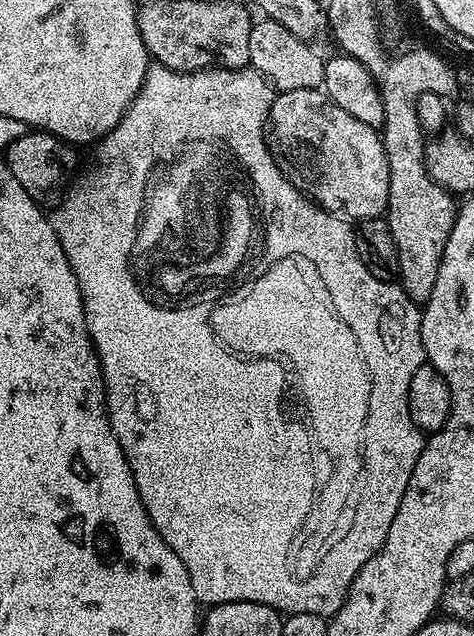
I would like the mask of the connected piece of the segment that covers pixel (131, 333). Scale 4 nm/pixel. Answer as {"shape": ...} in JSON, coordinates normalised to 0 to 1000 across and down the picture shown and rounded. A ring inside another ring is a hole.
{"shape":[[[323,101],[310,108],[306,126],[297,132],[289,151],[276,159],[276,167],[264,176],[264,182],[234,203],[232,211],[219,214],[207,225],[209,256],[169,283],[167,292],[143,291],[139,294],[143,299],[141,307],[133,311],[133,319],[116,332],[105,332],[103,341],[120,365],[120,377],[129,377],[129,390],[137,390],[137,403],[154,421],[154,434],[162,434],[162,447],[171,453],[175,483],[184,492],[188,528],[196,535],[200,552],[209,555],[209,571],[217,580],[217,602],[226,618],[226,653],[234,662],[234,671],[264,711],[264,723],[281,742],[281,755],[289,761],[297,792],[306,792],[306,805],[314,811],[323,830],[331,830],[340,849],[348,849],[348,855],[357,855],[357,862],[365,862],[365,868],[373,868],[382,887],[390,887],[390,899],[399,899],[399,918],[407,918],[411,945],[437,956],[464,953],[477,947],[551,945],[599,967],[652,962],[654,965],[705,969],[724,954],[736,925],[749,907],[762,899],[762,893],[770,893],[770,887],[812,855],[812,843],[821,843],[821,824],[829,824],[829,811],[838,811],[838,799],[846,799],[846,783],[854,780],[854,767],[863,767],[871,736],[892,709],[895,678],[880,675],[863,654],[863,623],[871,618],[873,608],[867,605],[876,601],[876,586],[897,575],[892,536],[888,535],[892,497],[886,483],[850,458],[848,450],[831,442],[795,440],[795,434],[787,434],[787,428],[778,428],[778,421],[770,421],[762,403],[753,403],[753,384],[743,351],[713,336],[696,336],[694,332],[679,330],[608,283],[559,215],[580,149],[582,143],[572,131],[527,107],[511,110],[447,107],[388,113]],[[437,475],[454,475],[451,535],[445,531],[445,519],[437,519],[437,487],[445,487],[445,481],[437,481]]]}

